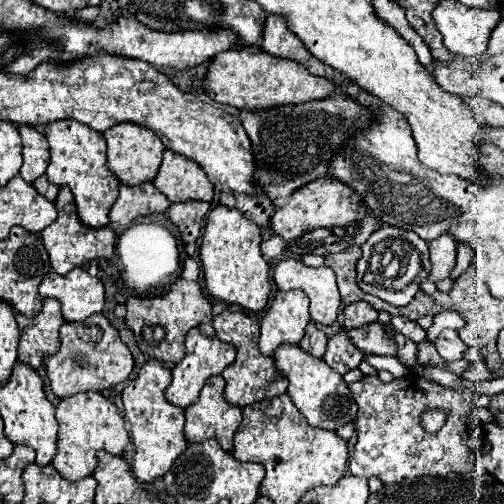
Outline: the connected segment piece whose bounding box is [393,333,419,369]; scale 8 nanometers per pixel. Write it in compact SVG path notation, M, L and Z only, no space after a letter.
M394 333L393 339L395 340L395 343L397 343L397 347L399 347L397 359L399 359L407 369L419 365L419 363L417 363L417 345L411 343L411 339L409 339L409 341L403 339L401 333Z

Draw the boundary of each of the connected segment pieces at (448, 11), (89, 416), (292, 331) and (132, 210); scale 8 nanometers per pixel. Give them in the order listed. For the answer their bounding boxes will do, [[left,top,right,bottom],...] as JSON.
[[433,1,501,57],[53,393,129,481],[259,291,309,357],[109,183,169,227]]

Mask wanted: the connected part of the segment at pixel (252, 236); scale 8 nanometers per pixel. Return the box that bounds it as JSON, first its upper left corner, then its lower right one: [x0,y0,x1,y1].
[199,205,269,313]

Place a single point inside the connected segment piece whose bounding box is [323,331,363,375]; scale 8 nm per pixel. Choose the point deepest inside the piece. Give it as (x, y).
(341, 355)

